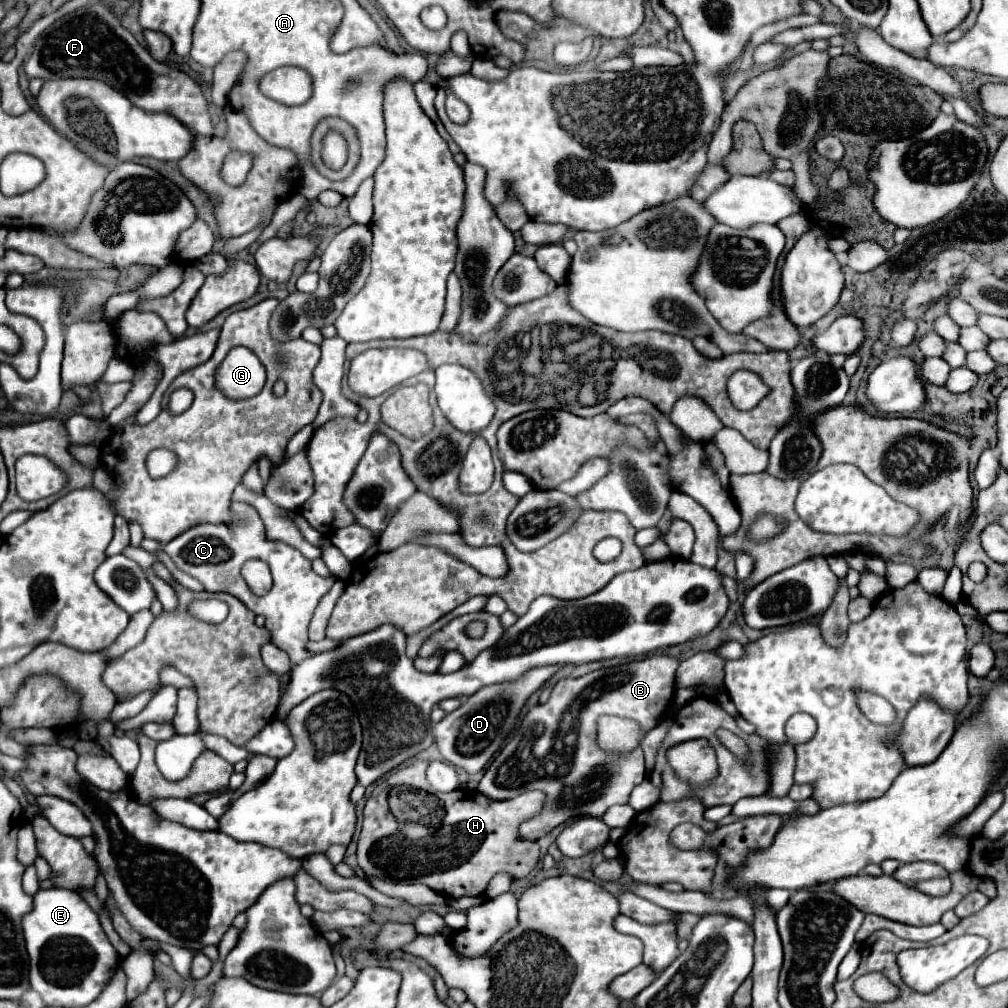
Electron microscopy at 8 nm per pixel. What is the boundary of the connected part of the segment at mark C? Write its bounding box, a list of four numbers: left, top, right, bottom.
[123,502,335,664]

